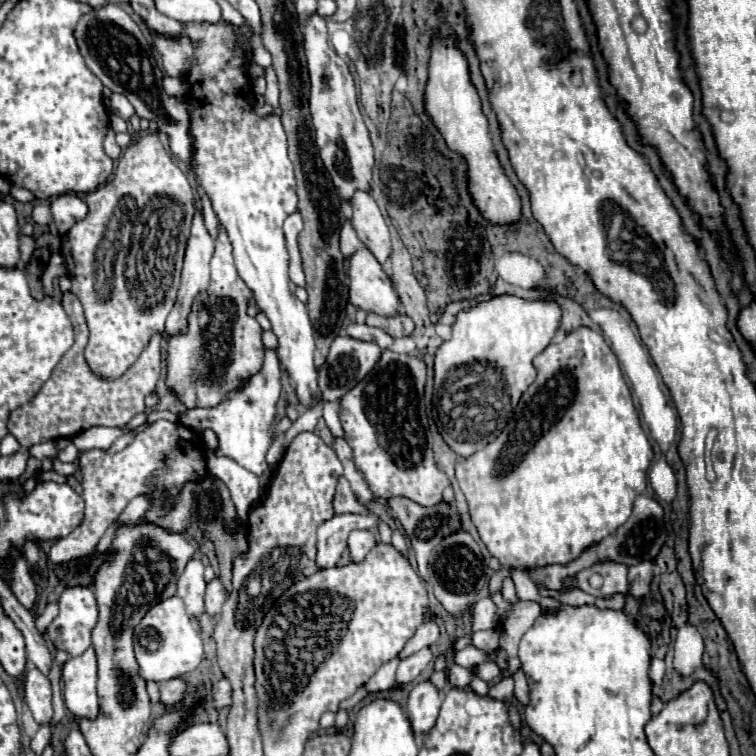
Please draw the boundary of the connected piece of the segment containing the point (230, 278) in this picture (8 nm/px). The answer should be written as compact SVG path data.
M224 230L218 232L210 268L210 288L194 300L196 308L192 306L192 314L188 316L188 332L168 340L166 384L188 408L216 406L226 392L238 388L248 376L260 370L264 354L264 344L260 340L262 328L246 314L248 298L252 294L236 272L232 246Z

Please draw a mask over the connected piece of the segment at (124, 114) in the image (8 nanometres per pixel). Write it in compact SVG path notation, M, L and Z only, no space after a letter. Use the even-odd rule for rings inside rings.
M112 94L112 98L110 98L110 112L118 114L124 120L130 120L134 116L132 104L126 100L126 96L120 96L120 94Z

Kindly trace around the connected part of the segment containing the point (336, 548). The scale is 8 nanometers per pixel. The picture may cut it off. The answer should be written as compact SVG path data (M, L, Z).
M340 514L318 528L318 568L334 568L348 548L348 534L356 528L372 528L378 518L368 514Z

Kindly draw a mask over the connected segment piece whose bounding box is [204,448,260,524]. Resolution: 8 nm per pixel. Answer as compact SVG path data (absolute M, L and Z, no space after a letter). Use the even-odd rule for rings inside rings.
M204 448L204 456L206 456L208 472L212 476L218 476L228 486L232 500L236 504L238 516L246 524L250 508L260 498L260 478L256 474L248 472L246 468L242 468L240 464L236 464L232 458L216 456L216 450Z

